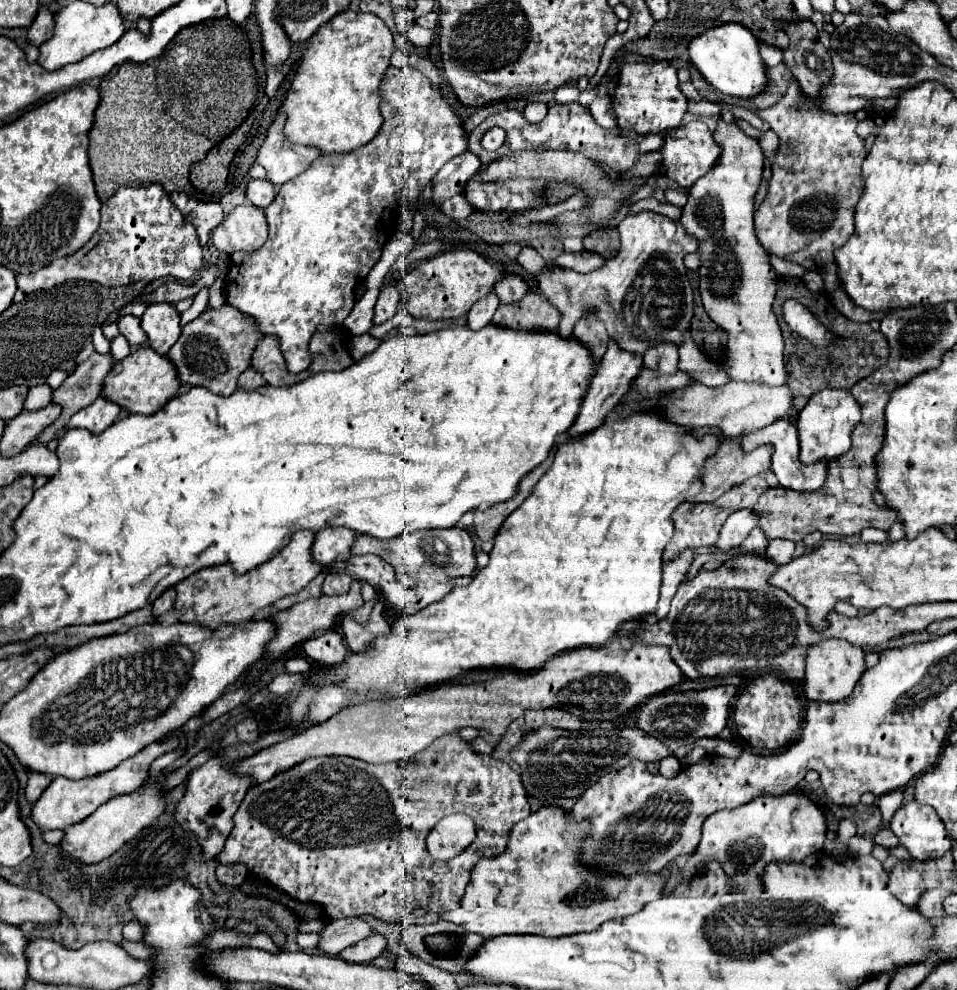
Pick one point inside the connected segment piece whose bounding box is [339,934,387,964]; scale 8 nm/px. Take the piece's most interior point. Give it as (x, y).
(371, 947)

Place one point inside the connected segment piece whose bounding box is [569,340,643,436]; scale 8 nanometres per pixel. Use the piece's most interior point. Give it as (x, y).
(616, 371)

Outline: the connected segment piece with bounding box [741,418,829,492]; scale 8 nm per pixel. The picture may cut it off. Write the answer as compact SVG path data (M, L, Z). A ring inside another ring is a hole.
M779 418L773 424L761 428L761 430L743 434L743 438L741 438L741 446L747 452L755 450L759 444L773 444L775 446L775 454L773 454L773 460L771 460L771 470L775 472L775 476L777 476L777 480L779 480L781 486L793 488L797 492L813 492L813 490L817 490L817 488L823 486L823 482L827 478L829 464L825 460L821 460L821 462L813 462L813 464L805 466L799 460L799 438L797 438L797 428L795 428L795 424L791 420Z

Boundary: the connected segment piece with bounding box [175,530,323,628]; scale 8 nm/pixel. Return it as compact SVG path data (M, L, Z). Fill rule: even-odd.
M309 530L297 532L297 536L293 536L293 540L277 556L245 574L233 572L231 564L223 566L219 564L203 568L201 572L195 572L193 576L181 580L181 584L175 586L177 590L175 610L181 612L181 622L195 622L209 628L219 628L225 622L227 624L247 622L261 608L271 606L273 602L277 602L287 594L299 592L323 570L323 564L317 564L311 556L313 540L315 532Z

